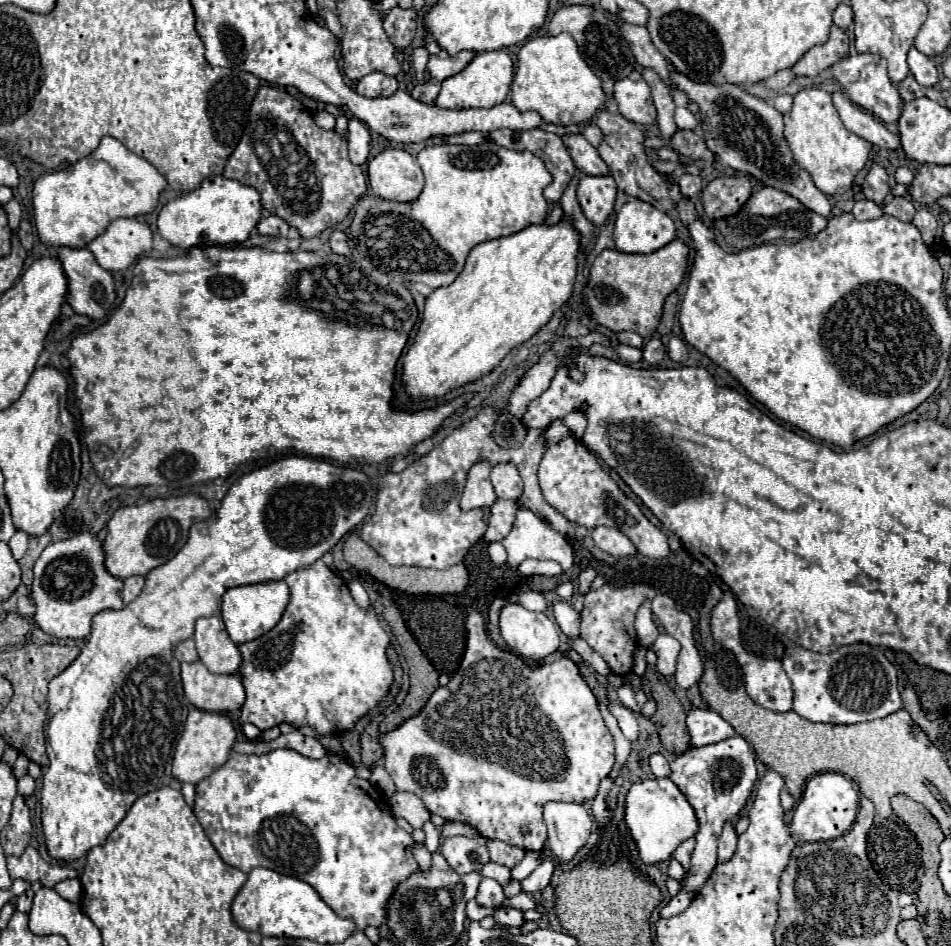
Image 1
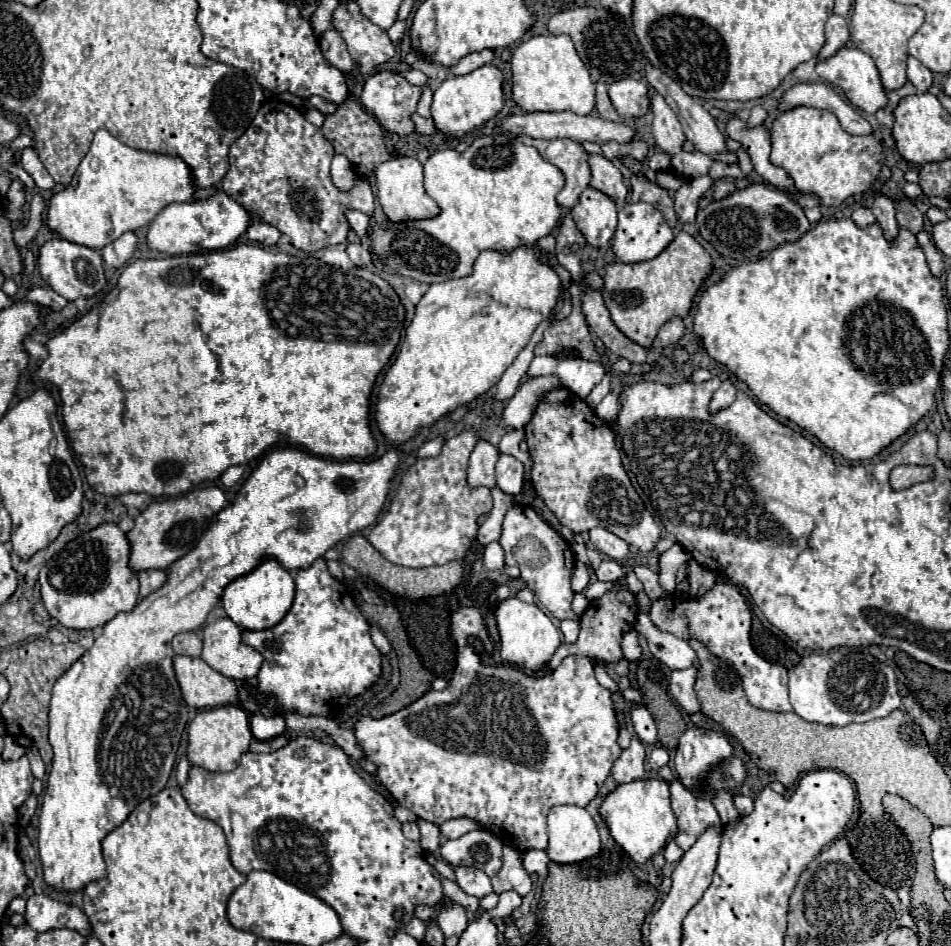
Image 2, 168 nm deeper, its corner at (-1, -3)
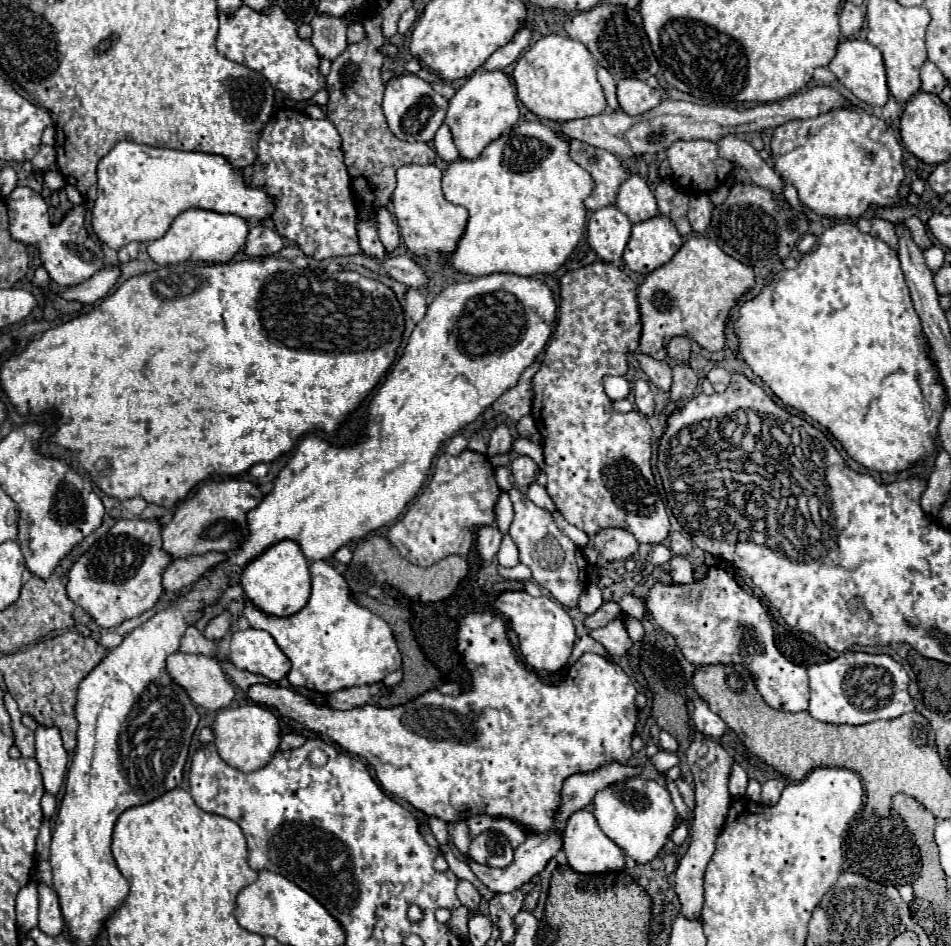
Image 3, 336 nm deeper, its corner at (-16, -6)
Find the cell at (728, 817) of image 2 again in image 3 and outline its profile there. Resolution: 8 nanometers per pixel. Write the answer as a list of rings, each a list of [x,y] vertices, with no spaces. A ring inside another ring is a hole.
[[[732,764],[732,770],[730,770],[730,778],[728,778],[728,788],[730,788],[730,794],[736,798],[736,796],[744,796],[746,794],[746,784],[748,784],[748,776],[744,772],[744,768],[740,764]]]

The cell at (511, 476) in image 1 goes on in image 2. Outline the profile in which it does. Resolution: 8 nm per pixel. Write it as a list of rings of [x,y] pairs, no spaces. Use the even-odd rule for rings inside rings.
[[[499,455],[499,461],[495,465],[497,473],[497,487],[507,495],[519,495],[523,491],[523,465],[511,455]]]

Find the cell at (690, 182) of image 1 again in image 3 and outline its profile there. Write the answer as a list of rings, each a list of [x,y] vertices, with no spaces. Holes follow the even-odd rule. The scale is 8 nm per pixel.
[[[700,194],[700,196],[692,196],[690,198],[690,210],[688,210],[688,220],[694,232],[704,232],[706,226],[710,224],[710,216],[712,216],[714,204],[710,202],[708,194]]]

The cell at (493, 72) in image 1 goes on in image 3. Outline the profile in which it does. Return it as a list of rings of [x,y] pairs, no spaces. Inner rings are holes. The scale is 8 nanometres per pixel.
[[[492,70],[492,72],[476,72],[466,80],[466,84],[450,100],[444,122],[448,124],[448,128],[452,132],[460,158],[476,160],[480,156],[480,152],[492,140],[496,140],[504,132],[508,132],[518,122],[518,118],[520,118],[520,114],[518,114],[514,84],[502,70]]]

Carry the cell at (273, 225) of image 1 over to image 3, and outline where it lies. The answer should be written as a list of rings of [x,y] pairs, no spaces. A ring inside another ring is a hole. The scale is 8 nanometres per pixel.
[[[250,226],[248,230],[248,238],[246,238],[246,246],[244,246],[244,254],[250,258],[266,258],[272,256],[276,252],[280,252],[282,248],[282,236],[266,226]]]

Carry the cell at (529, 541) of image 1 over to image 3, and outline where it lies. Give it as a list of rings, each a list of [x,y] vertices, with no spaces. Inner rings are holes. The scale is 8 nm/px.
[[[512,488],[508,490],[508,496],[514,504],[510,536],[520,550],[520,562],[532,570],[532,580],[546,588],[562,606],[576,608],[578,596],[586,588],[586,560],[580,548],[558,530],[552,514],[528,500],[522,490]]]

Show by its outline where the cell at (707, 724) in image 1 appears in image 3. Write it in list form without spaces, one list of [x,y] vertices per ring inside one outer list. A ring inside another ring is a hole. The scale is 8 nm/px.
[[[712,738],[704,740],[694,740],[688,750],[686,758],[690,764],[690,770],[694,774],[694,784],[696,784],[696,796],[694,796],[694,820],[690,826],[690,846],[688,852],[680,858],[678,868],[674,872],[674,882],[676,882],[676,894],[682,902],[682,916],[688,920],[700,920],[700,910],[704,904],[704,872],[708,866],[708,860],[714,854],[716,838],[718,838],[718,828],[724,826],[726,814],[728,814],[728,804],[730,804],[730,792],[728,792],[728,776],[732,768],[732,756]]]

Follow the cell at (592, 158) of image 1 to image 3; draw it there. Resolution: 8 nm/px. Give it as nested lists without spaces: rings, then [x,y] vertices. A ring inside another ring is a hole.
[[[632,174],[620,186],[620,192],[616,196],[616,206],[630,218],[632,224],[638,224],[638,222],[658,216],[656,198],[650,192],[646,180],[638,174]]]

